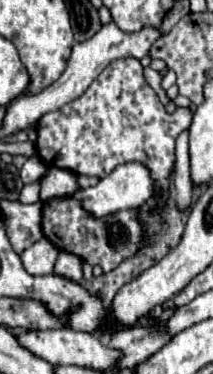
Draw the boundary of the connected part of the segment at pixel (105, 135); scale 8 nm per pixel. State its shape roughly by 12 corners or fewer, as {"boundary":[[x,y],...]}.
{"boundary":[[136,59],[36,123],[48,167],[106,177],[142,163],[168,201],[176,137]]}

